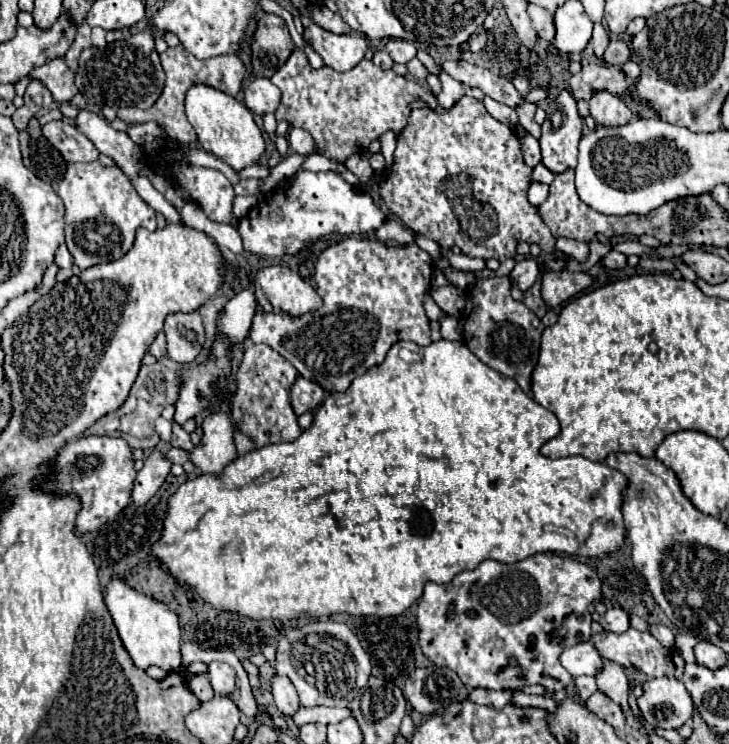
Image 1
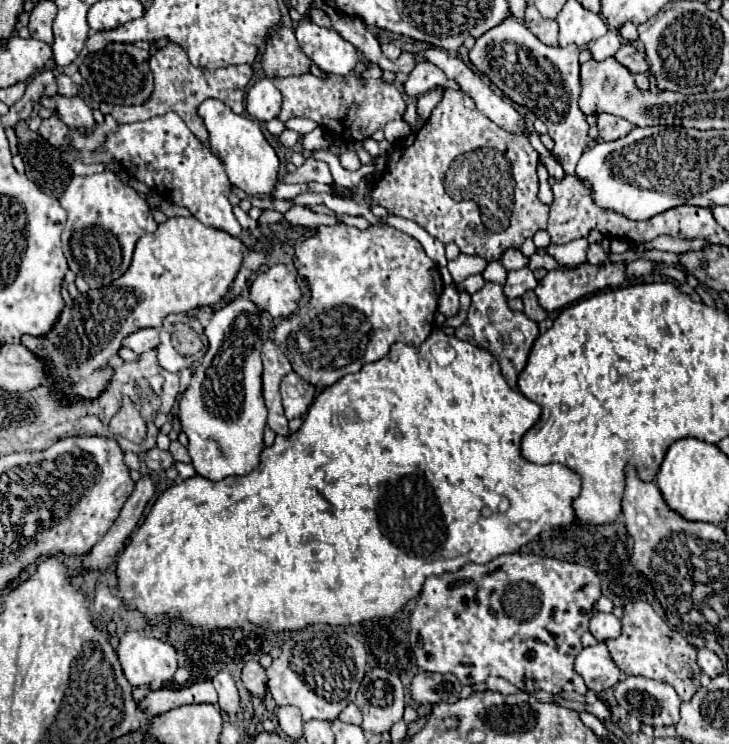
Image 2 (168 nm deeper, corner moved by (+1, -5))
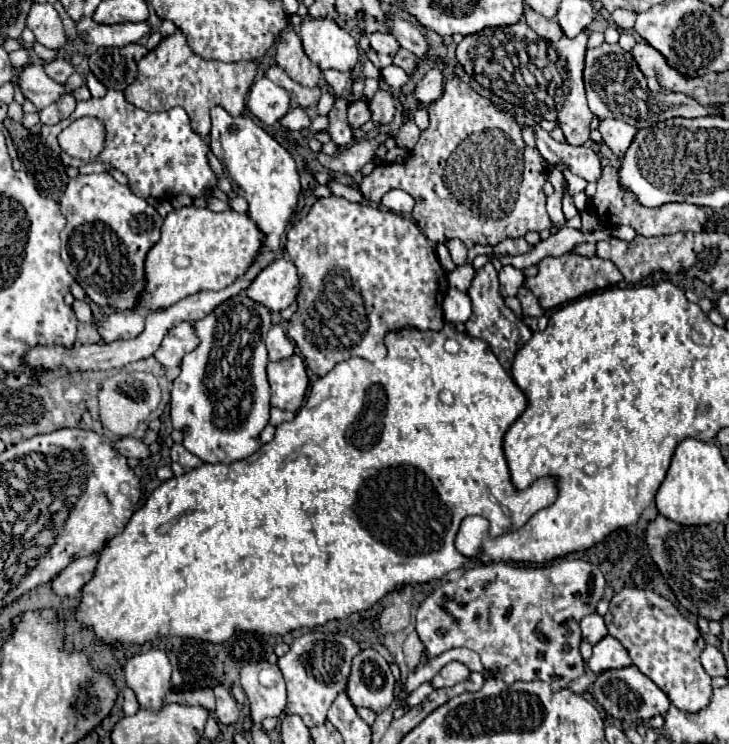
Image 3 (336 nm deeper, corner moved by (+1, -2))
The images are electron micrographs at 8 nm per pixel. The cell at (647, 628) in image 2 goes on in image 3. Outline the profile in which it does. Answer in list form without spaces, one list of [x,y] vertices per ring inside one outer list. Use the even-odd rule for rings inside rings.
[[[622,589],[620,593],[616,593],[612,597],[610,609],[612,609],[614,619],[608,625],[608,633],[626,647],[632,663],[646,677],[650,677],[670,697],[672,705],[676,705],[678,709],[684,709],[688,713],[696,713],[696,711],[704,709],[710,701],[712,685],[710,685],[710,675],[700,665],[700,653],[706,645],[700,629],[694,623],[690,623],[670,601],[656,595],[654,591],[646,591],[646,589]]]

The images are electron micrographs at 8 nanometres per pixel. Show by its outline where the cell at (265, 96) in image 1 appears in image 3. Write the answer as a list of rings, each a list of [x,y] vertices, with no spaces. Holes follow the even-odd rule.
[[[260,77],[248,93],[248,109],[266,125],[280,121],[290,107],[290,95],[268,77]]]

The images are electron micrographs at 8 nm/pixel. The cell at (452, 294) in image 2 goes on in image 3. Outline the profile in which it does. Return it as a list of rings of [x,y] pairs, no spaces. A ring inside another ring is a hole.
[[[448,289],[446,299],[444,299],[444,319],[450,323],[464,323],[470,313],[472,313],[472,305],[470,305],[470,297],[458,289]]]

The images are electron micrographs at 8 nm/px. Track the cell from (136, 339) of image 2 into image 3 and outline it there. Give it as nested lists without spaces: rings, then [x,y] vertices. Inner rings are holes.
[[[118,311],[104,315],[98,321],[98,331],[106,343],[138,337],[144,331],[144,315],[138,311],[128,311],[128,313]]]

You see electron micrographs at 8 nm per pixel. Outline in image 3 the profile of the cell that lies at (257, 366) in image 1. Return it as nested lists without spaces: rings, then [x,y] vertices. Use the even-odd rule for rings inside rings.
[[[272,325],[266,337],[266,347],[268,347],[268,357],[270,361],[280,361],[288,359],[294,355],[294,345],[288,341],[284,335],[284,329],[280,325]]]

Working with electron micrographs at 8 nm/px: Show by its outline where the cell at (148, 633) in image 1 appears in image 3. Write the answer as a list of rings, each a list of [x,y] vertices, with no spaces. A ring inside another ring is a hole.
[[[148,649],[130,657],[124,665],[126,685],[136,693],[140,707],[158,711],[168,693],[172,665],[164,651]]]

